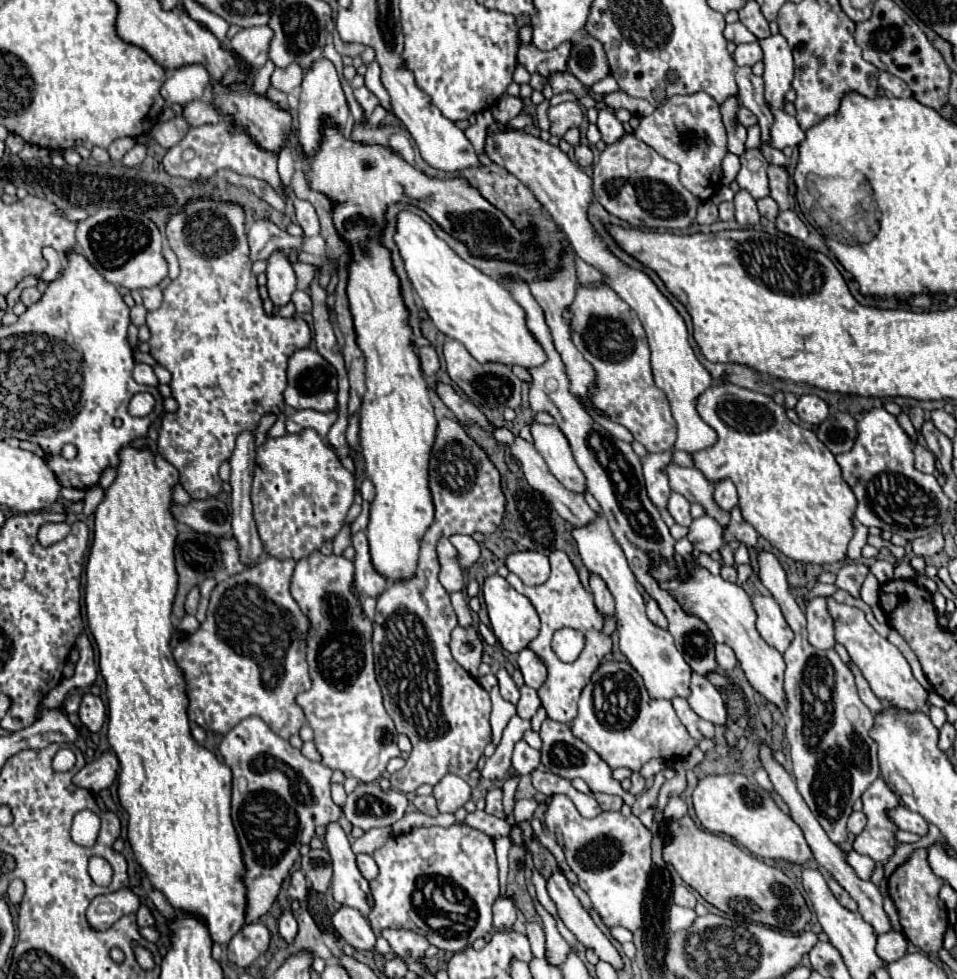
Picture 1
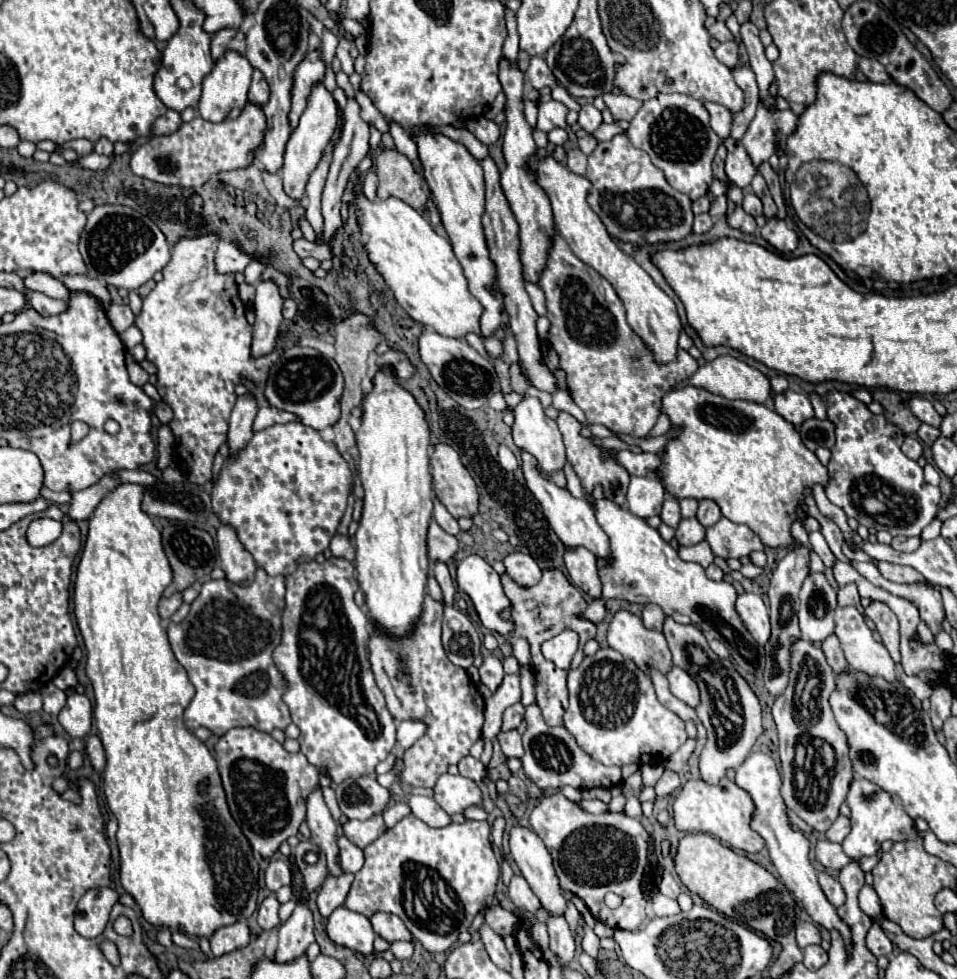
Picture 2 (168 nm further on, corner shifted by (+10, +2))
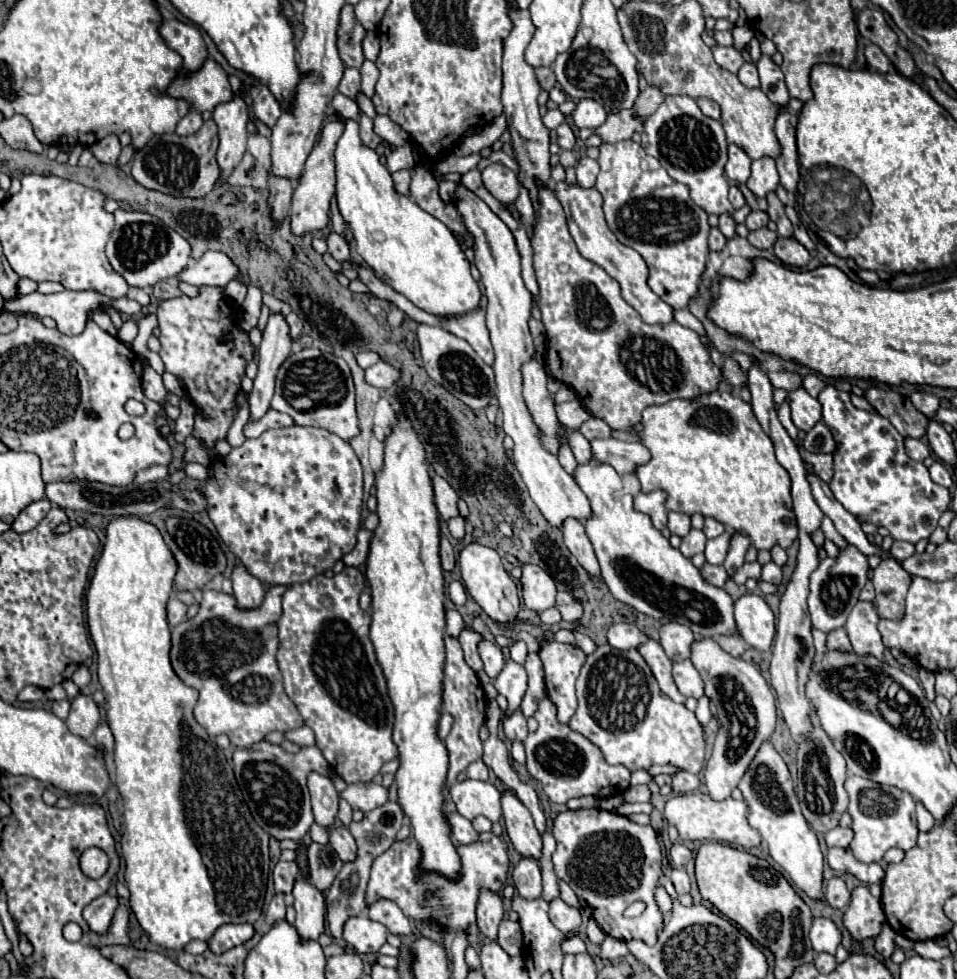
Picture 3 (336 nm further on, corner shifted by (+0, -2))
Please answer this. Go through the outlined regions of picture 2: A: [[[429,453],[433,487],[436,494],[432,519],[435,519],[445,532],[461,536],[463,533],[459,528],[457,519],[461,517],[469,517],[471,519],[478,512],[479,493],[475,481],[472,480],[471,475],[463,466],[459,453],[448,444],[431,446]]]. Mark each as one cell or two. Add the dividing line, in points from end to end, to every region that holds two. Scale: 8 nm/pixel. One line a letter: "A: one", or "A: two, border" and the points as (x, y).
A: two, border (436, 496), (445, 508), (456, 519)

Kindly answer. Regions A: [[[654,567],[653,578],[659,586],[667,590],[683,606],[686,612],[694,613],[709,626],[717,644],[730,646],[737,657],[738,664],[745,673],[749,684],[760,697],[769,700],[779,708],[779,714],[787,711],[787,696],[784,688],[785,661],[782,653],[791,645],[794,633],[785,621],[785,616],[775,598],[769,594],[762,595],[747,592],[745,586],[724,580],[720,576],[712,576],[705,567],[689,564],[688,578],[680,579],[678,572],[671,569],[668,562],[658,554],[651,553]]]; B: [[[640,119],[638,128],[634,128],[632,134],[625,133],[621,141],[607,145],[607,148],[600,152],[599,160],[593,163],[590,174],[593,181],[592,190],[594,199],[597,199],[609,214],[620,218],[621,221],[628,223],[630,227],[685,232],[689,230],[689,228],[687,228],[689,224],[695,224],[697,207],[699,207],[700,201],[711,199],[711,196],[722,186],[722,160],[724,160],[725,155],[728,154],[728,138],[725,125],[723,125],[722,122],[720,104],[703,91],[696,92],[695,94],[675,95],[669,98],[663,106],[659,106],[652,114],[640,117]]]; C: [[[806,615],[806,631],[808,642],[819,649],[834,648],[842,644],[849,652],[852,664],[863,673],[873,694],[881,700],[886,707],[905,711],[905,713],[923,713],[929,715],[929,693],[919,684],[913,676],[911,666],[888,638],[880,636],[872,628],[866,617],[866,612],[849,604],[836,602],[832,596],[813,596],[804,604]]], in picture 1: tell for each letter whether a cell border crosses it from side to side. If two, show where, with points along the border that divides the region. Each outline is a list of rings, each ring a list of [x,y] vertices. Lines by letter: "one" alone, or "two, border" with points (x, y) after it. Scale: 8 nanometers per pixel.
A: two, border (750, 594), (749, 601), (756, 615), (755, 629), (772, 647), (781, 653)
B: two, border (633, 132), (637, 138), (679, 167), (679, 180), (699, 201)
C: two, border (825, 597), (826, 610), (832, 620), (833, 637), (836, 643)

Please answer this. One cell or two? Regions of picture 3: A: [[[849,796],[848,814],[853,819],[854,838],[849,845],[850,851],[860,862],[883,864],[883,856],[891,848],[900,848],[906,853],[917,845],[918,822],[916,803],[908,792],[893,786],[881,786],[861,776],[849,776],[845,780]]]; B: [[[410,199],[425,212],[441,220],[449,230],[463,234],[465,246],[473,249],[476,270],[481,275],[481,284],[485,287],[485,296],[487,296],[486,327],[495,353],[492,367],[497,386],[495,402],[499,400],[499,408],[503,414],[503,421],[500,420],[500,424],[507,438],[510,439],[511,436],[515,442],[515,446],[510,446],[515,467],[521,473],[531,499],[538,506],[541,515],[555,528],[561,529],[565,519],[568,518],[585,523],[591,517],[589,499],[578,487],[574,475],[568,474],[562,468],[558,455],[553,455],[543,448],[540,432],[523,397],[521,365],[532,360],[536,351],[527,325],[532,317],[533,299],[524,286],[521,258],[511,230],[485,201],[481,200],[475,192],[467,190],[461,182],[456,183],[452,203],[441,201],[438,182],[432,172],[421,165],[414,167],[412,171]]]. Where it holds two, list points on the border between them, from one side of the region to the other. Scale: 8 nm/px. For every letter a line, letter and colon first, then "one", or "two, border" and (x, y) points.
A: one
B: two, border (453, 202), (466, 232), (471, 238), (472, 246)

